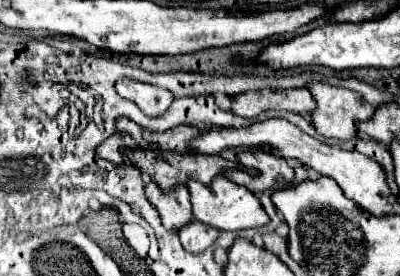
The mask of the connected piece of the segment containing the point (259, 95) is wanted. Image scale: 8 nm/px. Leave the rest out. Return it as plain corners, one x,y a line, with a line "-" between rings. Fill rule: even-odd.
306,87
300,89
258,89
232,97
232,113
240,117
254,117
266,109
288,109
306,115
314,109
314,99

